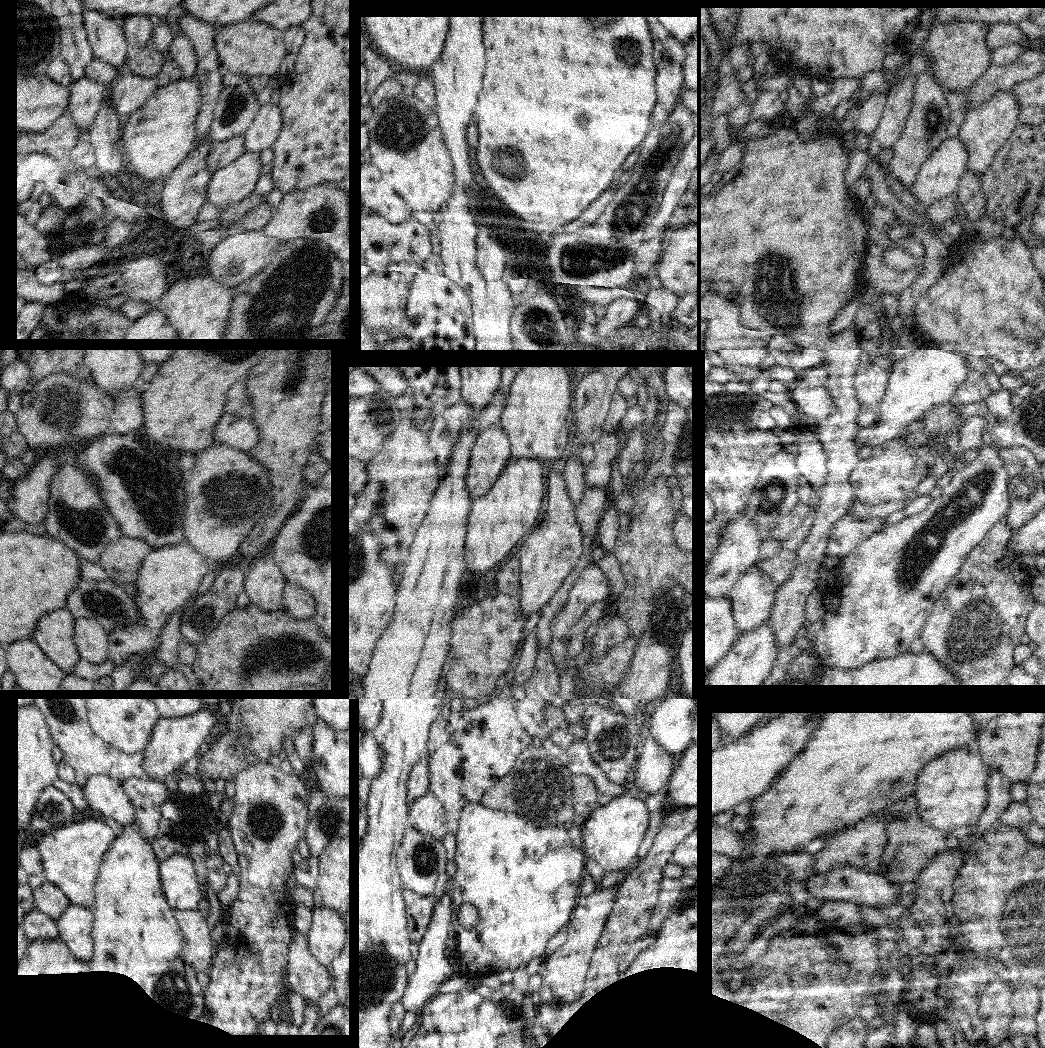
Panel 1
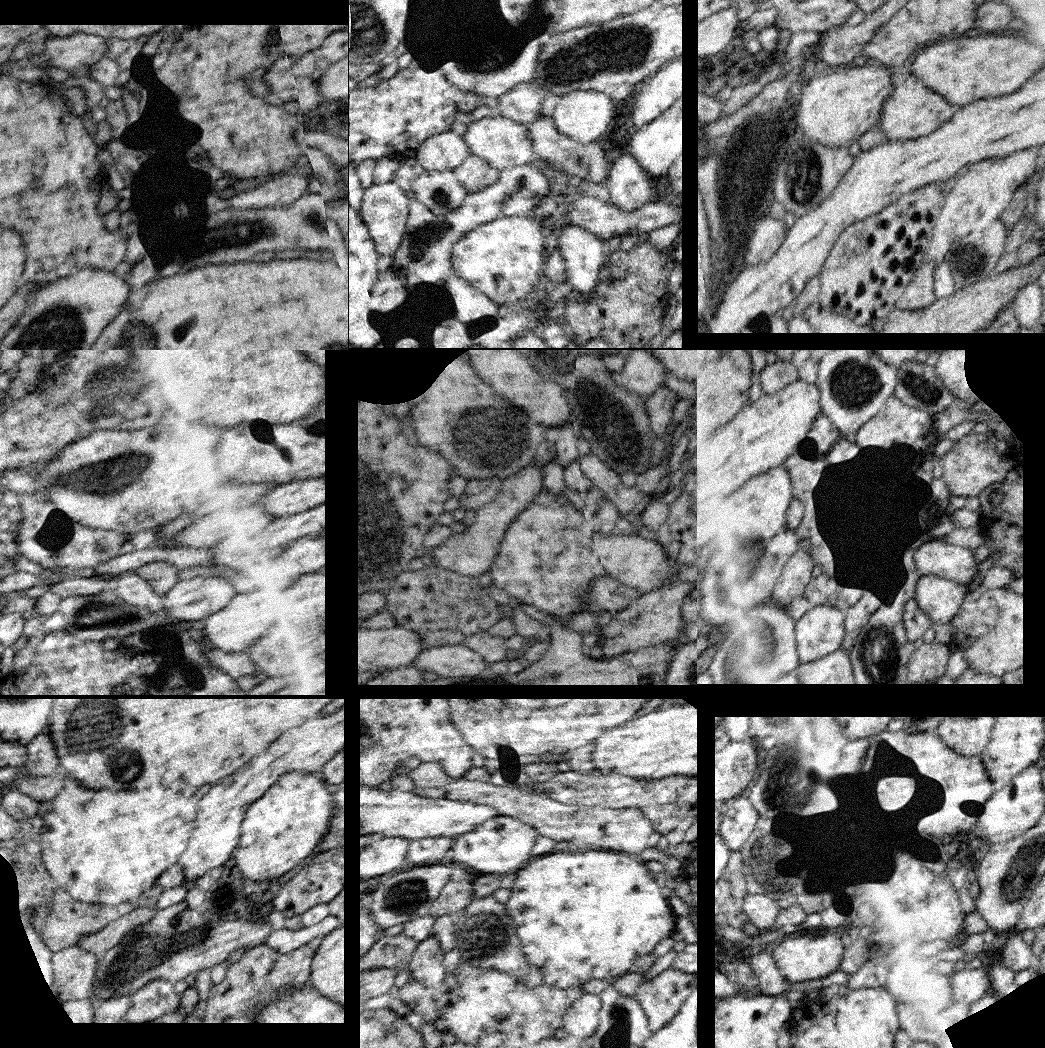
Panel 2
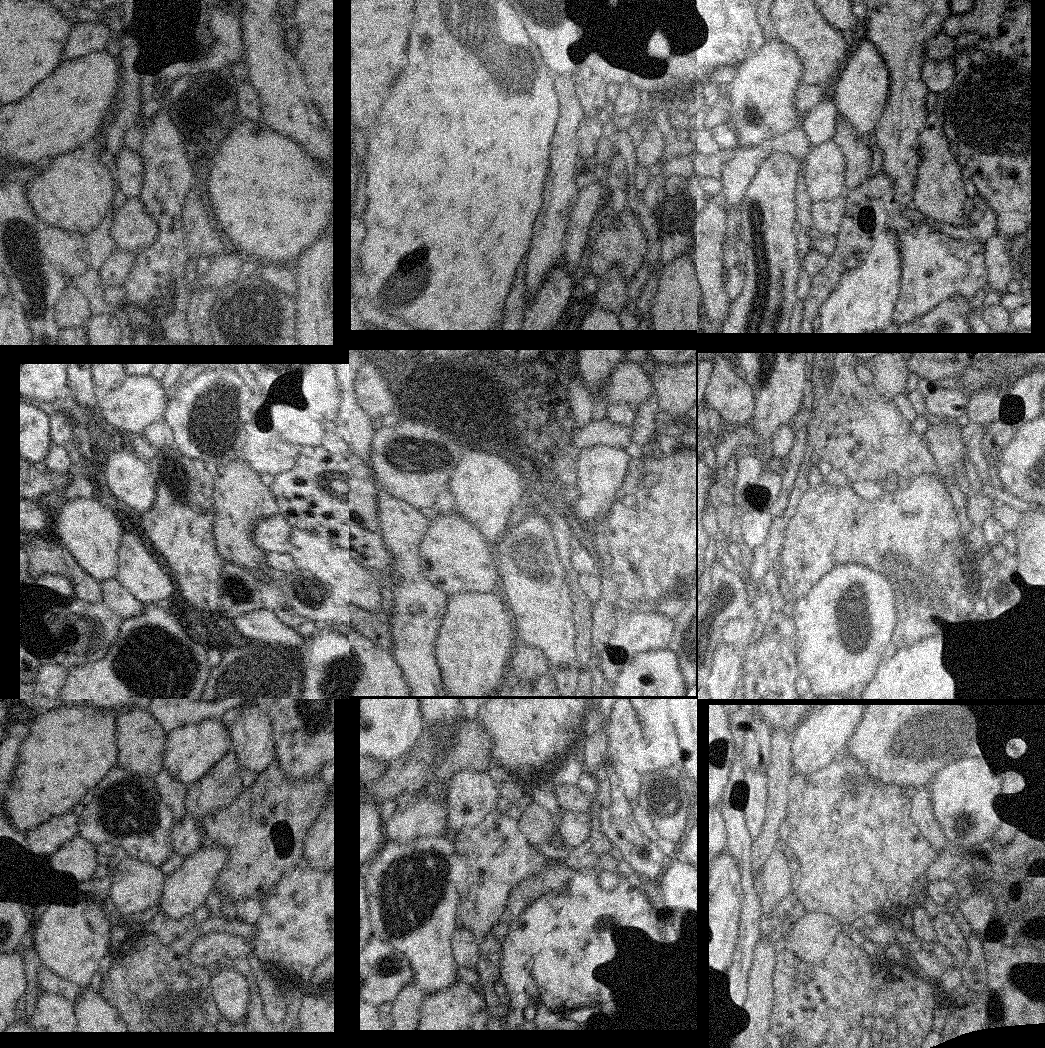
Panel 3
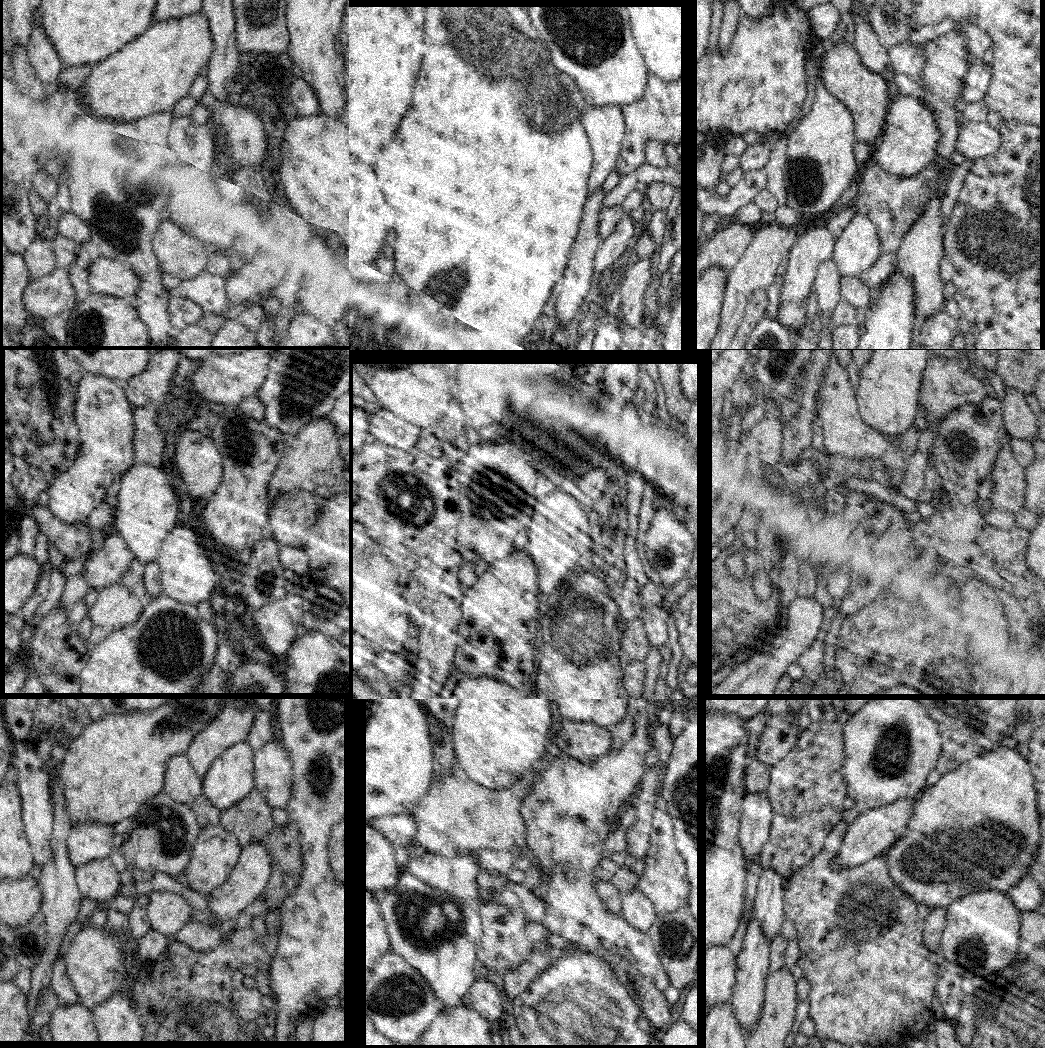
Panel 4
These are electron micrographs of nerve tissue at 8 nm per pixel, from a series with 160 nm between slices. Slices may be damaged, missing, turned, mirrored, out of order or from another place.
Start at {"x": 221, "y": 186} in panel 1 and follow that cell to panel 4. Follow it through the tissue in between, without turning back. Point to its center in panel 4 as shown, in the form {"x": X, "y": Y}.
{"x": 228, "y": 379}

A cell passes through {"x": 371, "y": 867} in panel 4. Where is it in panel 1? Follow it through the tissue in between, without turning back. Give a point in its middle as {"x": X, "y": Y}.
{"x": 339, "y": 707}

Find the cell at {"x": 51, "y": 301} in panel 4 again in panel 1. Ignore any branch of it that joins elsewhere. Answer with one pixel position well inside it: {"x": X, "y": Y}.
{"x": 60, "y": 139}

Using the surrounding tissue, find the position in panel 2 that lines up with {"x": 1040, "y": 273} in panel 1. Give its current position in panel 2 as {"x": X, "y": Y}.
{"x": 491, "y": 549}

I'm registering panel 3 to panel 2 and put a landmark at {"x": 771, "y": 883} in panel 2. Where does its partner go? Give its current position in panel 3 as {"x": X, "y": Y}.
{"x": 53, "y": 619}

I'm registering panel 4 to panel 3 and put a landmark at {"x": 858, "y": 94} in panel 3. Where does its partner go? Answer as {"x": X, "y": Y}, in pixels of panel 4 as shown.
{"x": 886, "y": 165}

